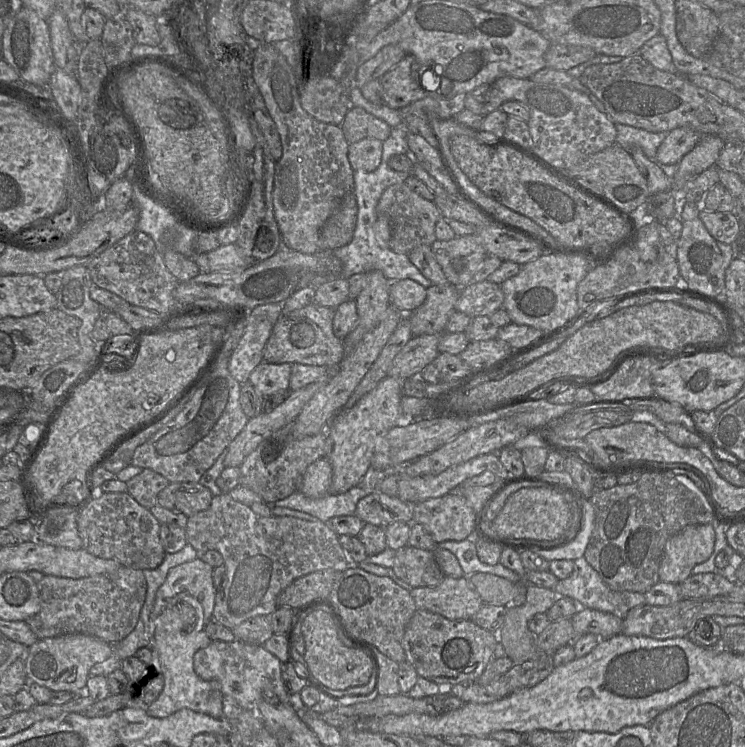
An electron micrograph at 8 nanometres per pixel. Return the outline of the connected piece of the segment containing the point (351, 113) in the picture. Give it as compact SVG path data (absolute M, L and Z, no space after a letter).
M355 106L349 108L340 127L349 144L364 138L375 138L383 142L391 132L386 122Z

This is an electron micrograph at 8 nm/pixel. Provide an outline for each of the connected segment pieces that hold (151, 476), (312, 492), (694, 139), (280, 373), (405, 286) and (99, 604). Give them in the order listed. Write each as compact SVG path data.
M145 468L127 482L127 492L143 507L151 509L157 504L158 494L170 483L161 474Z
M321 457L307 467L298 491L308 498L322 498L329 493L331 481L331 463L326 457Z
M687 127L671 130L657 150L656 162L677 165L696 146L702 136L704 135Z
M262 361L249 375L250 383L262 397L289 389L291 375L290 363L268 363Z
M411 279L391 281L390 304L402 314L420 307L426 299L427 289Z
M122 566L114 572L73 579L44 575L36 583L40 610L26 620L37 638L82 633L117 644L135 628L143 607L147 583L142 570Z

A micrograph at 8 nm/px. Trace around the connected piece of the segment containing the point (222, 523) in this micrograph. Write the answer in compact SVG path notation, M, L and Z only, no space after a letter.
M229 493L213 496L208 509L188 517L186 536L198 556L216 550L223 558L226 576L215 596L213 618L230 630L249 618L270 616L277 609L280 592L296 579L327 569L344 572L352 564L339 543L339 536L325 522L317 518L308 521L292 516L262 517L253 512L251 507L235 501Z

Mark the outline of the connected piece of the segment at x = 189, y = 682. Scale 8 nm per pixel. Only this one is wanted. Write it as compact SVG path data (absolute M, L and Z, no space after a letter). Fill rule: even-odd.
M182 603L169 605L155 619L154 634L151 647L155 652L157 667L151 668L154 678L157 673L164 677L164 687L159 697L149 705L147 714L154 718L166 718L181 709L190 709L214 718L223 717L223 694L217 681L201 679L194 670L194 655L211 643L206 630L195 631L199 620L196 611L188 609L190 617L187 618L186 632L184 628L184 614L181 613Z

